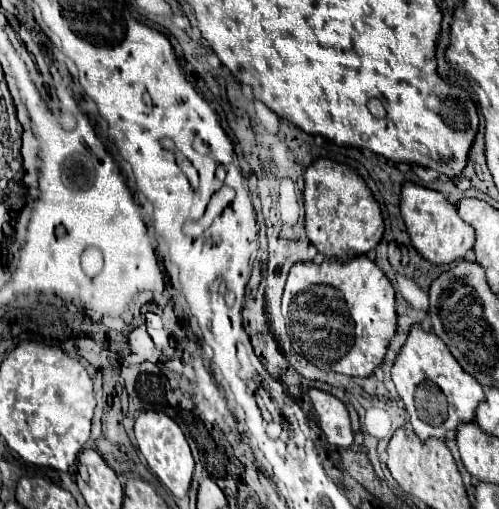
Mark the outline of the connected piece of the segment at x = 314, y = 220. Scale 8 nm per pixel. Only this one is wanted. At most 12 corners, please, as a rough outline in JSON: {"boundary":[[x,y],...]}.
{"boundary":[[349,165],[305,169],[305,229],[331,259],[369,253],[379,203]]}

